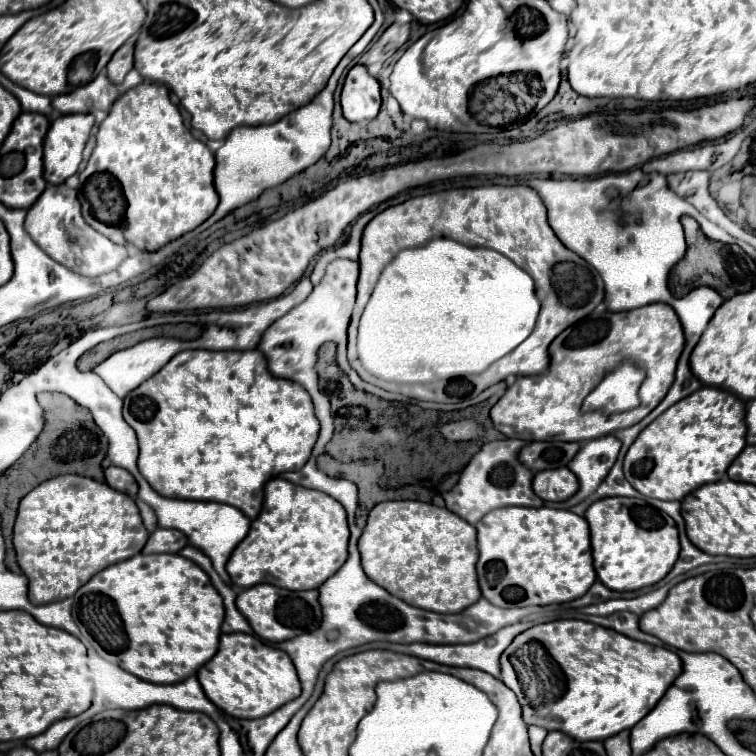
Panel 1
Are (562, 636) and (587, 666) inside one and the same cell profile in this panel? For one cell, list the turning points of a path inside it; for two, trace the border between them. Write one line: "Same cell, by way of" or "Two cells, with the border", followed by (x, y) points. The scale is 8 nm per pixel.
Same cell, by way of (567, 659)

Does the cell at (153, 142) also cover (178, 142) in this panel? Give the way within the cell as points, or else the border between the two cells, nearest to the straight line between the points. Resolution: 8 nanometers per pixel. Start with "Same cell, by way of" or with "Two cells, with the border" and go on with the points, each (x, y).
Same cell, by way of (156, 126), (164, 135)

